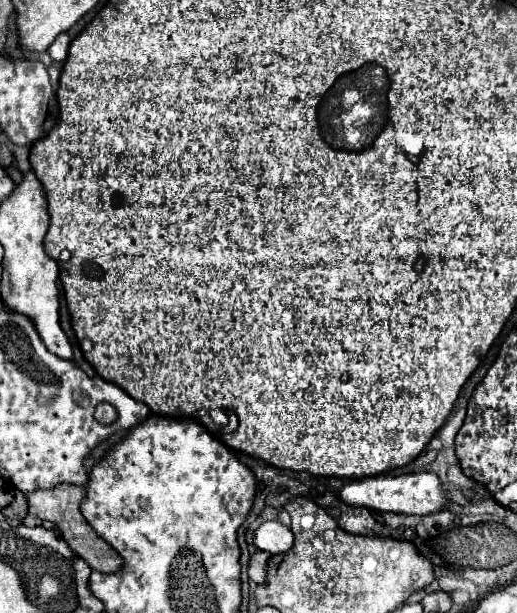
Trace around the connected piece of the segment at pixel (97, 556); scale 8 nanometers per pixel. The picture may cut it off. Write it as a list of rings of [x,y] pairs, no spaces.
[[[59,485],[59,489],[37,489],[35,493],[27,493],[27,501],[29,501],[29,513],[37,515],[43,521],[53,521],[59,525],[59,531],[63,535],[63,539],[69,543],[69,547],[89,563],[91,569],[103,571],[103,573],[117,573],[119,569],[123,569],[123,559],[119,557],[119,553],[115,553],[115,549],[101,539],[95,529],[85,521],[83,513],[81,513],[81,503],[85,497],[85,487],[81,485]]]

